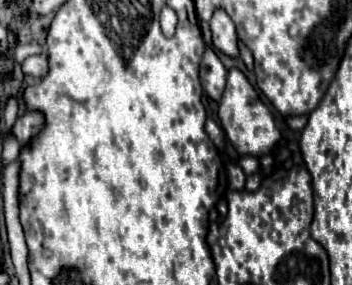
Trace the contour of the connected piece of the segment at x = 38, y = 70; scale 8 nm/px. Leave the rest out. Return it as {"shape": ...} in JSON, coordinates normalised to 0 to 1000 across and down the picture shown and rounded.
{"shape":[[[111,189],[111,196],[82,196],[71,218],[65,218],[65,253],[94,267],[94,274],[122,274],[139,246],[139,225],[134,225],[134,196]]]}

